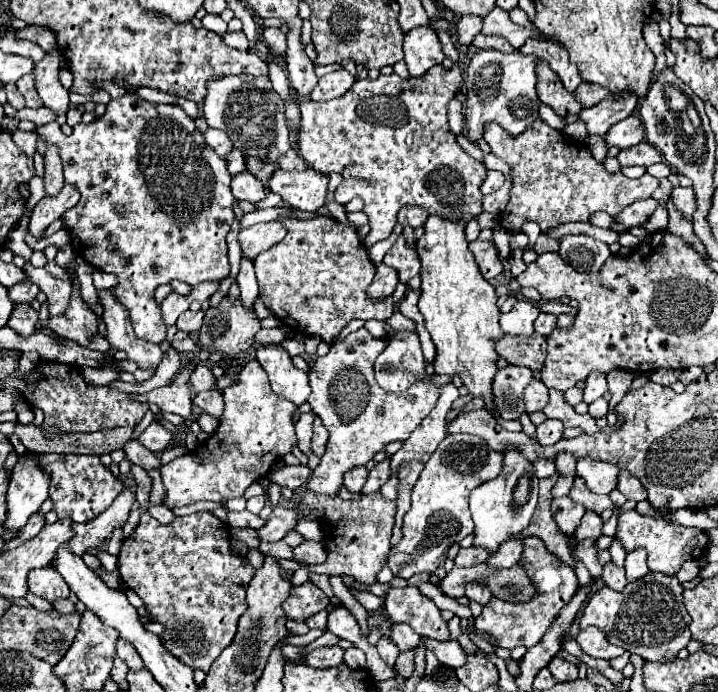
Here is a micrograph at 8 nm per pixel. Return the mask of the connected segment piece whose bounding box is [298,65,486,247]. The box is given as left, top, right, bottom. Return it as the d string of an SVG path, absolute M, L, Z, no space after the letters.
M434 65L418 79L400 79L396 73L380 75L378 79L358 79L354 87L338 99L316 103L312 99L300 101L300 143L298 151L306 165L318 173L340 173L344 181L334 191L334 199L346 205L354 197L362 197L364 213L370 221L366 247L376 241L388 239L396 225L396 215L404 205L424 207L430 215L440 215L452 221L466 219L482 213L480 185L486 179L486 167L474 161L456 141L448 127L448 101L460 89L462 73L458 65L444 69Z

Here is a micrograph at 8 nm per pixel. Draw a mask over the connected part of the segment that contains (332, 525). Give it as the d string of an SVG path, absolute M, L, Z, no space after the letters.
M308 489L302 495L300 509L306 519L314 517L320 521L324 531L324 547L328 553L328 559L324 565L306 565L314 573L326 573L326 575L350 575L362 585L370 587L376 583L376 573L384 567L386 555L390 551L390 537L396 517L396 503L386 501L382 493L370 493L360 495L360 499L344 501L340 497L322 497L316 493L310 493Z

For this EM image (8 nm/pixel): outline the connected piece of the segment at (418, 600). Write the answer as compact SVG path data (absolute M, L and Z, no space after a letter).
M416 587L390 589L384 599L384 605L390 621L406 623L422 637L430 637L436 641L450 639L446 621L440 617L440 609Z

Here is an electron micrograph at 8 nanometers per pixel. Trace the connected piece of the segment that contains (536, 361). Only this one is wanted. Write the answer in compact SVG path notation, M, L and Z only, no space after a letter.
M532 333L530 337L502 335L496 341L498 355L510 365L524 365L532 371L540 371L546 359L546 337Z

